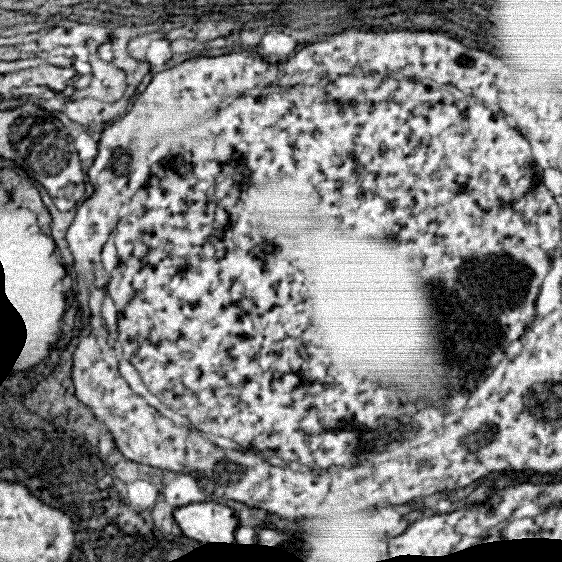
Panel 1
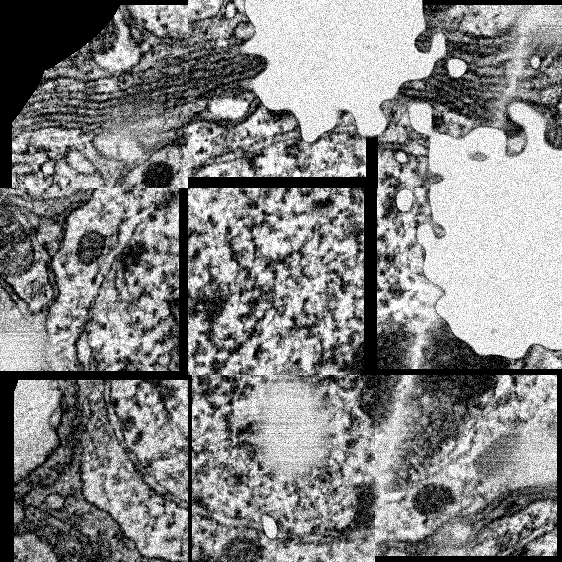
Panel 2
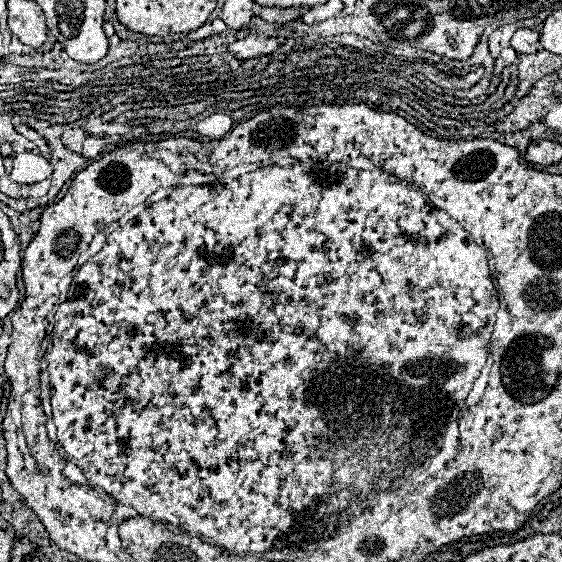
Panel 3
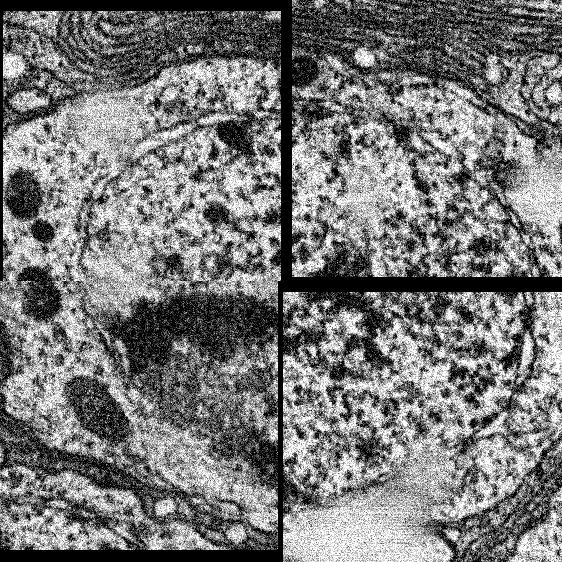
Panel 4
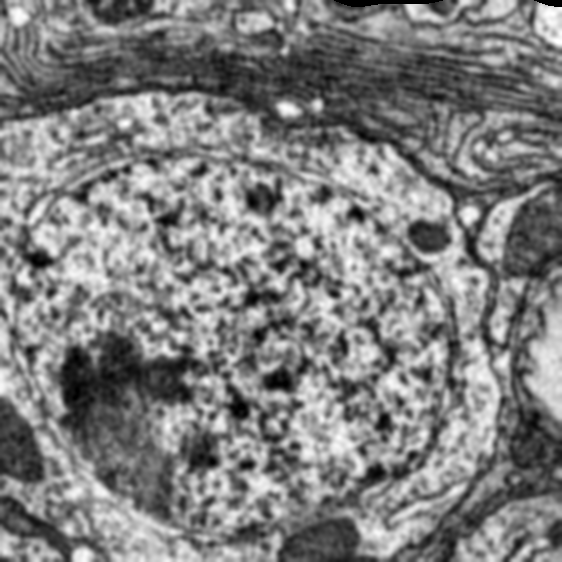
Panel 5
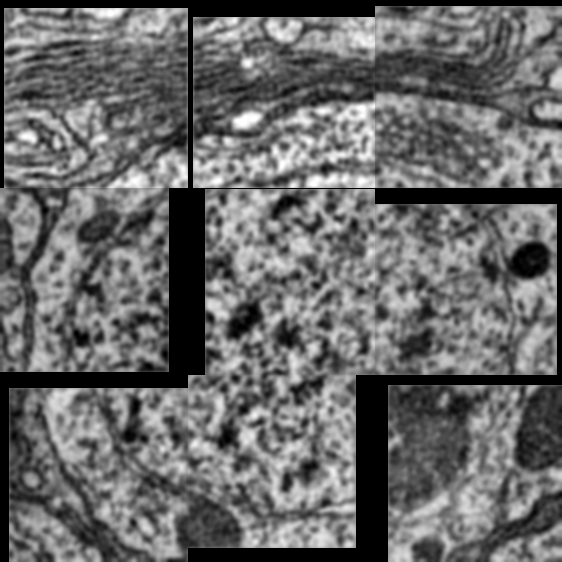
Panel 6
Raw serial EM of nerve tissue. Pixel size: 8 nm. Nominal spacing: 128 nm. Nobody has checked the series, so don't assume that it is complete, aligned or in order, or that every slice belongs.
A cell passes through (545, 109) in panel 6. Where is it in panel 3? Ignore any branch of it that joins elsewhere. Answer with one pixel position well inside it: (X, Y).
(545, 152)

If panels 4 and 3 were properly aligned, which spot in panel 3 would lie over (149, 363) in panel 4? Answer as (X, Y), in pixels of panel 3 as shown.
(417, 432)

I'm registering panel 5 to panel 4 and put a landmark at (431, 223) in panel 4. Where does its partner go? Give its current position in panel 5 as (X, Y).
(350, 284)

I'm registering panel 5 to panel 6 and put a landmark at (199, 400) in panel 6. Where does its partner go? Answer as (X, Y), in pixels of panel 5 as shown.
(321, 417)

